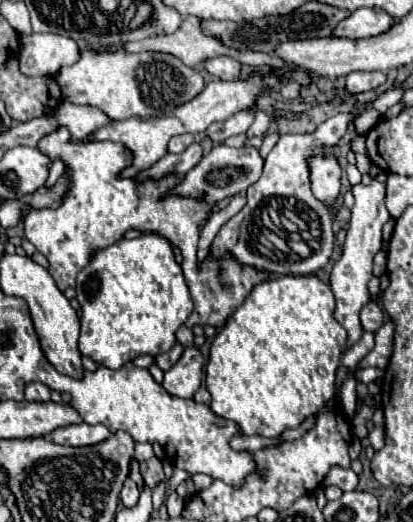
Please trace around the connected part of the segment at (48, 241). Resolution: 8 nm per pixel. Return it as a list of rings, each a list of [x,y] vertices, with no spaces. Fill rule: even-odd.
[[[59,126],[39,140],[37,150],[51,162],[61,160],[69,170],[69,190],[65,192],[61,204],[57,208],[33,210],[23,220],[25,238],[49,260],[49,274],[57,282],[59,290],[75,286],[75,278],[89,262],[89,252],[93,248],[105,248],[129,230],[161,234],[181,250],[183,276],[195,304],[195,310],[187,320],[189,328],[195,324],[221,326],[221,320],[225,324],[227,318],[243,304],[253,286],[271,276],[267,270],[257,270],[255,266],[239,262],[231,252],[225,252],[223,258],[211,258],[211,254],[207,254],[207,258],[199,262],[199,236],[213,214],[211,204],[203,198],[171,194],[171,190],[183,182],[183,178],[175,174],[147,178],[143,182],[135,178],[119,178],[119,174],[133,162],[133,154],[119,142],[73,140],[71,132],[65,126]],[[221,296],[223,300],[219,300]]]

